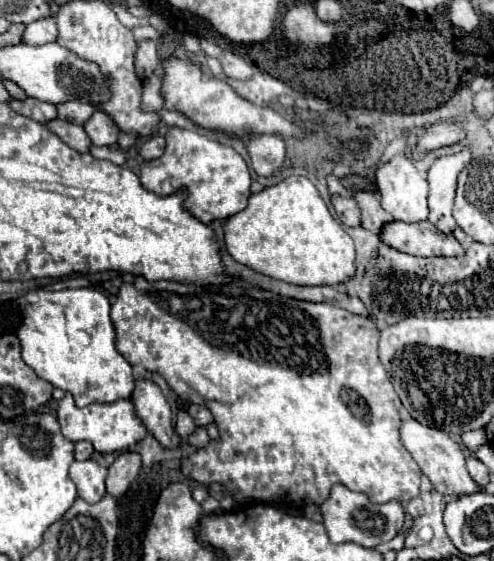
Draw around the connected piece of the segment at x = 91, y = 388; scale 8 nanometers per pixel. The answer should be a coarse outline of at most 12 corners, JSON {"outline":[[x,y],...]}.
{"outline":[[33,290],[21,356],[77,406],[131,398],[101,290]]}

